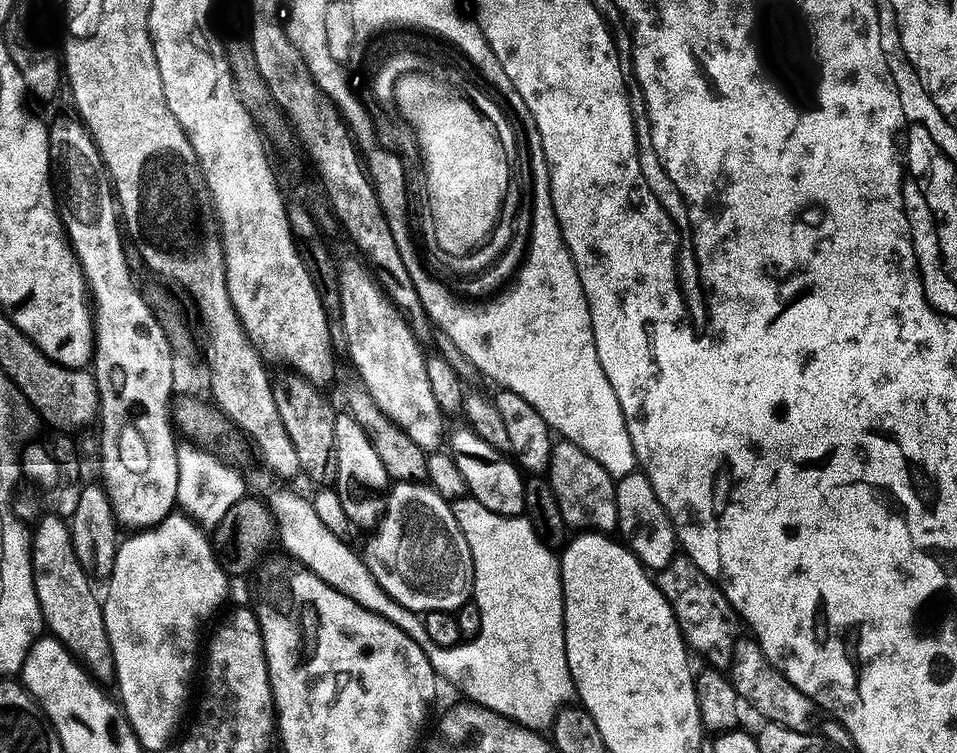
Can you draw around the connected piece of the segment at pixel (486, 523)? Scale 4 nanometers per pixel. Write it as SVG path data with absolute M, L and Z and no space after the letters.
M468 494L451 501L451 505L458 530L462 530L466 546L470 546L472 600L481 615L481 629L475 637L465 639L453 648L443 648L437 644L428 648L426 658L430 658L430 666L437 677L441 681L449 680L468 699L465 701L489 713L497 712L492 714L508 722L515 721L522 728L551 729L561 708L571 701L568 699L576 696L570 666L566 662L564 595L557 553L541 540L523 514L503 516L494 510L486 510L482 502L472 499Z

